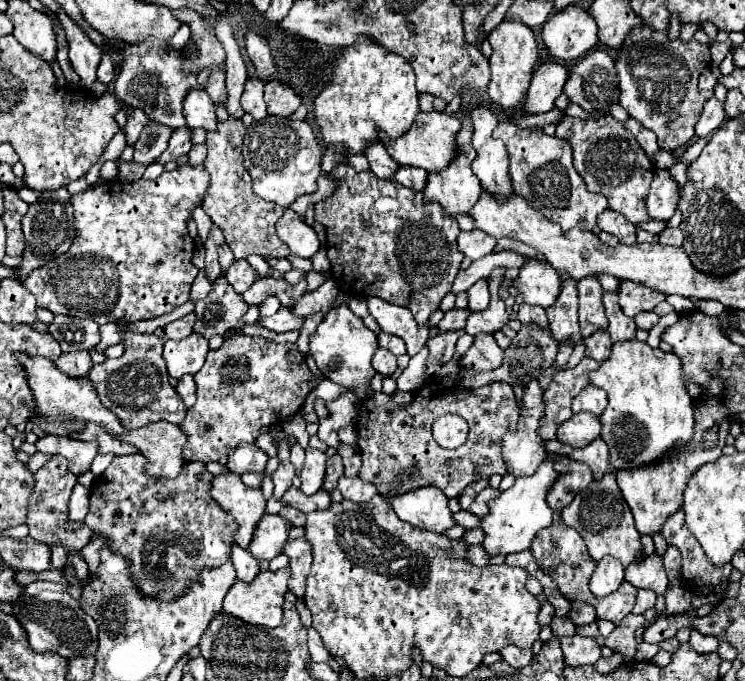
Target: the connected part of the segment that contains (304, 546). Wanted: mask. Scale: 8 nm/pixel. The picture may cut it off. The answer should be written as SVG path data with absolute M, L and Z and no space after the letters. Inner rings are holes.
M304 537L300 539L292 539L286 541L282 553L290 557L290 581L288 581L288 589L302 599L304 597L304 585L306 585L306 577L310 571L310 563L312 563L312 547L308 545L308 541Z

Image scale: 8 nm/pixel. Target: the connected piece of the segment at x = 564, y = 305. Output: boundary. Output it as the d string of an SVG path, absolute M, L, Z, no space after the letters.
M574 281L562 283L562 293L554 307L546 309L550 319L550 333L558 343L570 341L572 345L582 341L582 333L578 327L578 291Z

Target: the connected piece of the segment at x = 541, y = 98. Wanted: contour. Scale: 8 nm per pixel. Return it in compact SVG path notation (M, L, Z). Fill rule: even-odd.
M542 63L540 67L536 67L522 111L532 115L552 111L556 97L562 95L562 87L568 79L568 73L568 67L562 63Z

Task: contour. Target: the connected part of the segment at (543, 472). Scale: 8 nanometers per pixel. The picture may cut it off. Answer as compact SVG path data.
M548 459L536 469L534 475L516 479L510 489L502 491L500 497L488 503L490 513L480 521L480 527L484 531L482 547L490 557L526 551L528 545L532 545L534 535L552 523L552 509L548 509L546 503L546 493L552 487L552 481L556 481L556 471L552 469L552 459Z

